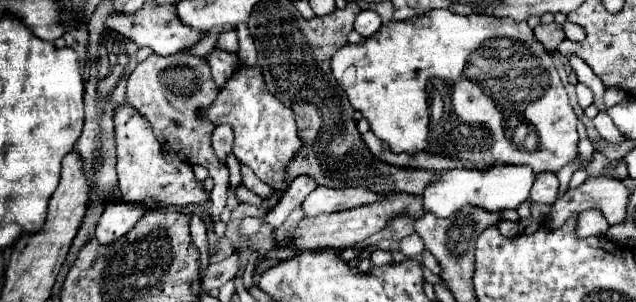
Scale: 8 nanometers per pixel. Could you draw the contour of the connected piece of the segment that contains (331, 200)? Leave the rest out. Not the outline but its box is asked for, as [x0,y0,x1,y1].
[304,186,382,216]

